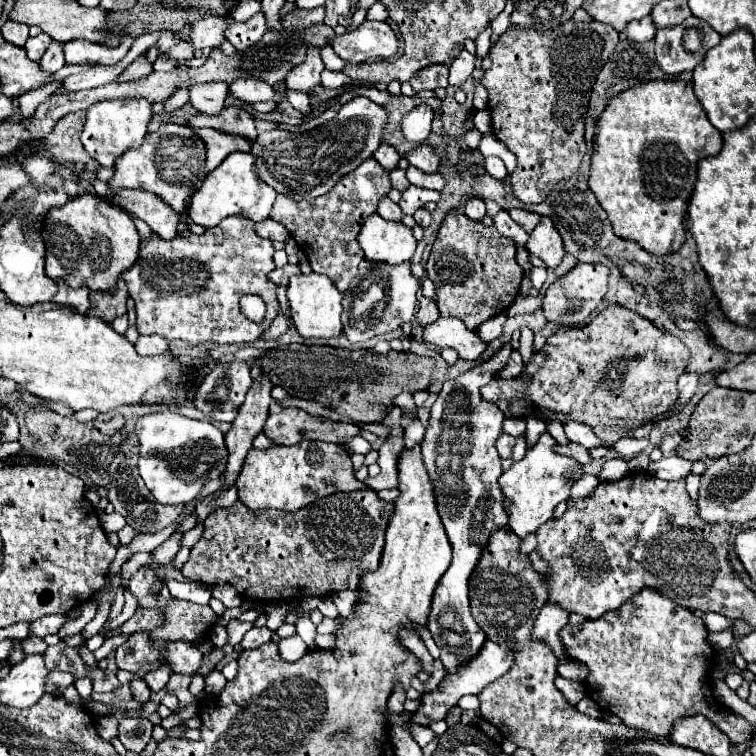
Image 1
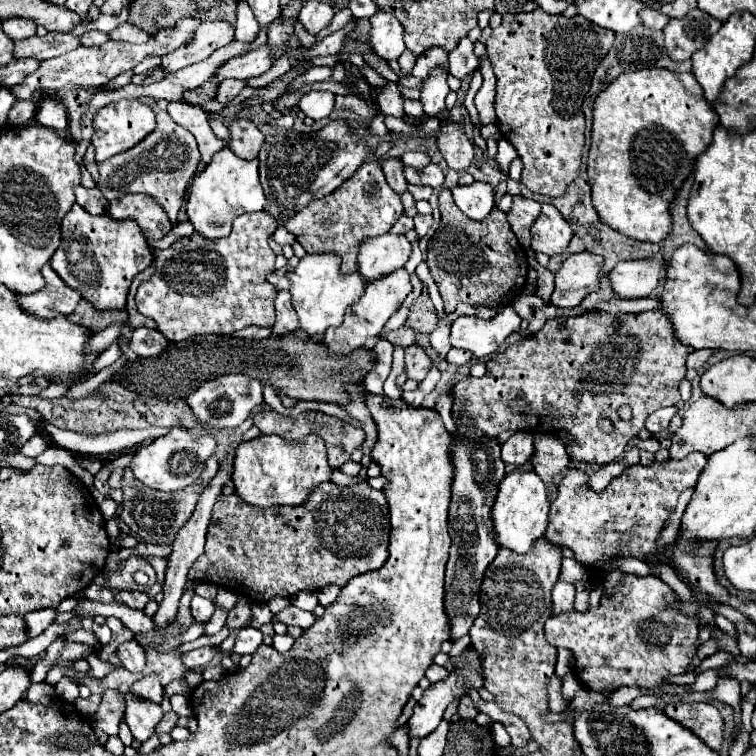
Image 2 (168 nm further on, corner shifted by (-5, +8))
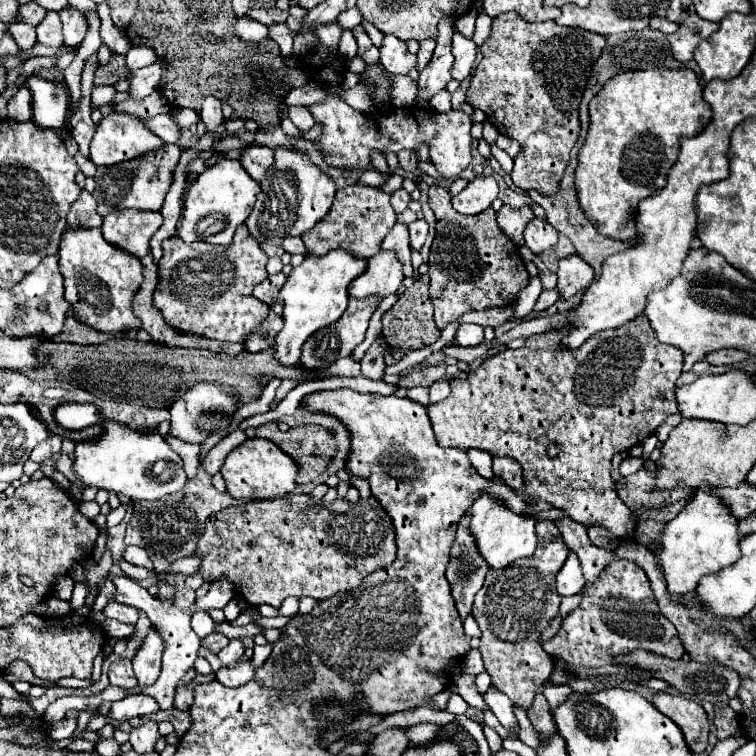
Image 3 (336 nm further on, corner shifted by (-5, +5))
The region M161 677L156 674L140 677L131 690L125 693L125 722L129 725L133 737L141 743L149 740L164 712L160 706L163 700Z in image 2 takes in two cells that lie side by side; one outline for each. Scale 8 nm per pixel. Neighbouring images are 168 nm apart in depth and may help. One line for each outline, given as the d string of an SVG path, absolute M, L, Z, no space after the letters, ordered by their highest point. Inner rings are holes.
M156 673L142 676L133 684L133 686L131 686L130 692L133 692L136 696L140 696L140 698L146 698L149 699L150 702L160 704L164 698L164 687L161 684L161 681L161 677Z
M130 691L125 693L125 699L125 722L129 725L133 737L144 743L149 740L155 731L155 727L163 719L163 709L160 704L150 702L146 698L140 698Z

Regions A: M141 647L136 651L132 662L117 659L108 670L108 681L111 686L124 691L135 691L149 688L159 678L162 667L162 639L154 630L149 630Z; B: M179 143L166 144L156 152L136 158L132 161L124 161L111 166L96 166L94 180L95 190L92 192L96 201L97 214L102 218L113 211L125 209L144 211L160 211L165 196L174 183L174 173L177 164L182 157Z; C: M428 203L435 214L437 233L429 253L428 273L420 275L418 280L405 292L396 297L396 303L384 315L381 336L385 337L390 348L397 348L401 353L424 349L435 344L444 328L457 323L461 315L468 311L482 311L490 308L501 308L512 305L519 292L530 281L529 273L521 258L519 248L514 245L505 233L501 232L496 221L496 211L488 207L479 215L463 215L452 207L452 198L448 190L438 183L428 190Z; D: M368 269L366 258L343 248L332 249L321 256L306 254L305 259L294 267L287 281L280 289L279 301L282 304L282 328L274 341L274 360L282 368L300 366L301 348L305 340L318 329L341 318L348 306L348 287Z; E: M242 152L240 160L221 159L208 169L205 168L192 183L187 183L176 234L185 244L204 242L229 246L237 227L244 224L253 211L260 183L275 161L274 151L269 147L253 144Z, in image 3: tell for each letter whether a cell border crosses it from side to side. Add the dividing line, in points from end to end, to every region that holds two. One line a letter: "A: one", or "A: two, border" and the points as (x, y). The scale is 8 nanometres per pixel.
A: two, border (132, 662), (131, 668), (136, 678), (137, 689)
B: one
C: two, border (428, 273), (428, 299), (432, 305), (434, 323), (441, 331)
D: one
E: two, border (240, 160), (242, 168), (259, 183)

